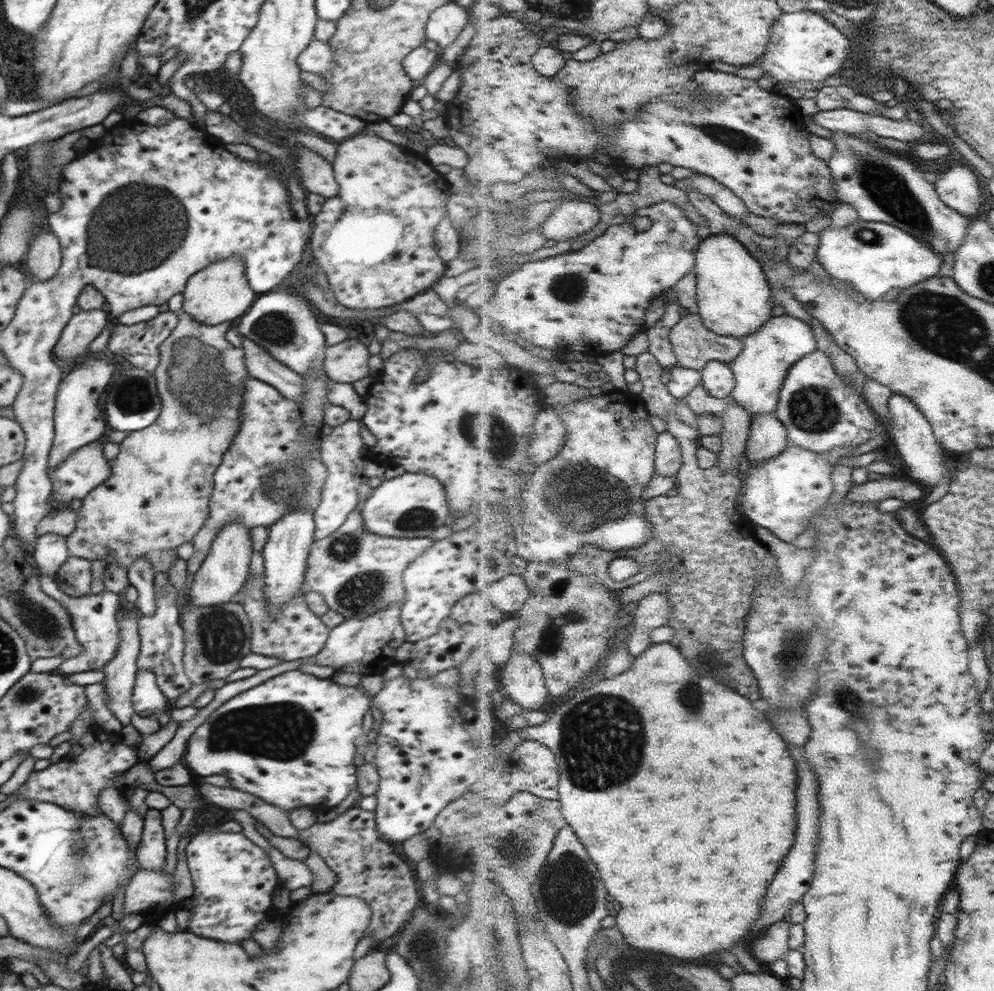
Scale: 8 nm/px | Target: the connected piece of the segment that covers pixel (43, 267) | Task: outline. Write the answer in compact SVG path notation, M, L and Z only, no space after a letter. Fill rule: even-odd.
M47 224L35 232L26 256L26 266L39 281L50 280L58 275L61 268L61 247L58 238Z

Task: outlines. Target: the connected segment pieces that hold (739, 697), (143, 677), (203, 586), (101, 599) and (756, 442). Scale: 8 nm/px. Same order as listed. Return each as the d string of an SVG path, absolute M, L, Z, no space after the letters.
M670 641L667 643L654 643L653 646L648 649L642 656L637 657L634 660L631 668L628 668L628 672L624 672L620 676L614 678L604 678L603 680L597 682L595 685L591 686L590 689L577 690L571 696L574 698L566 698L564 704L554 712L554 716L550 718L547 722L541 726L525 726L522 730L517 730L518 735L515 739L524 739L526 741L533 740L538 741L547 745L555 754L558 756L558 760L561 764L561 801L563 802L563 812L568 822L574 830L580 836L582 842L588 846L594 862L600 866L602 870L602 876L604 876L604 882L610 890L612 896L616 896L616 900L622 902L624 910L618 914L618 928L624 932L628 944L632 944L634 948L638 950L644 950L644 952L660 952L660 954L668 954L668 956L676 956L676 958L682 958L682 960L700 960L704 956L710 956L710 954L716 954L716 952L724 952L724 950L730 950L732 946L736 946L740 940L745 940L749 937L750 932L753 931L754 926L756 926L758 920L762 918L762 914L765 912L764 902L766 902L766 896L770 892L770 884L772 880L776 878L778 870L782 868L784 864L784 858L790 854L792 846L796 844L796 830L798 830L798 812L796 812L796 804L798 804L798 770L796 770L796 760L792 758L792 752L788 750L788 744L784 742L782 734L772 726L770 718L760 712L754 704L750 697L744 696L741 692L736 692L732 690L730 686L718 682L714 676L706 674L698 674L694 670L694 666L690 664L690 660L686 658L685 653L678 650L675 645Z
M138 669L136 671L131 699L135 713L140 716L155 716L159 719L160 715L156 713L162 709L169 710L167 698L158 688L155 674L150 669Z
M226 524L212 540L210 552L187 585L188 602L194 606L214 606L232 601L247 582L253 552L251 530L246 524Z
M53 576L40 577L40 589L50 597L58 600L58 602L66 606L71 616L72 626L74 628L76 640L84 646L84 651L76 657L66 659L60 664L56 673L64 673L65 675L74 674L76 672L89 670L102 670L114 656L120 644L120 625L118 620L118 606L120 606L120 595L104 589L98 594L84 595L74 597L62 592L58 588L58 584Z
M778 412L756 416L747 450L751 466L760 466L770 458L778 458L790 444L789 428Z

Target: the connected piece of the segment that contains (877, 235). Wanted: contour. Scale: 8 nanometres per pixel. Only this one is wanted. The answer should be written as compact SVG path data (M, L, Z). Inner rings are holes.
M860 218L846 228L831 225L820 234L817 261L823 263L834 278L852 284L859 293L874 300L881 300L892 289L903 291L926 282L942 270L943 256L897 225Z

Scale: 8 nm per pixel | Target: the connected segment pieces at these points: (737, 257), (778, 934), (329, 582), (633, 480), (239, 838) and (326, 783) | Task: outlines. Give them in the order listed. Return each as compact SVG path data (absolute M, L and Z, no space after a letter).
M724 233L704 240L697 255L700 313L706 326L722 336L747 336L760 332L772 320L777 299L760 260L738 238Z
M778 921L751 943L754 956L763 962L773 963L784 958L792 949L791 934L793 922Z
M360 508L355 509L332 534L315 540L305 570L305 589L320 592L330 609L345 619L364 619L390 603L402 606L406 590L402 575L410 562L434 544L430 537L392 538L374 536L364 526Z
M613 390L612 392L603 393L600 396L590 395L584 398L582 402L572 402L572 404L558 404L556 409L560 411L560 415L564 416L566 426L568 427L568 438L564 450L548 464L542 465L536 470L536 478L530 484L530 492L526 492L524 498L525 518L519 525L517 530L517 542L519 546L518 559L522 559L524 563L529 563L534 559L547 563L567 563L575 558L586 545L597 548L604 547L608 554L613 551L620 552L626 549L640 548L646 543L650 543L650 539L654 539L654 524L646 518L646 489L654 480L654 475L657 474L657 448L660 434L656 432L654 424L651 420L651 412L641 394L631 394L629 391Z
M202 824L186 846L187 866L194 886L194 907L190 911L185 931L207 939L240 942L254 934L254 929L262 923L262 919L271 918L274 909L272 897L281 883L268 853L248 840L242 832L222 832L216 827Z
M299 669L283 672L266 680L266 682L262 682L262 684L258 684L258 686L254 686L254 688L250 688L250 690L241 692L234 698L230 698L223 706L216 709L208 720L202 720L200 726L187 741L182 763L187 769L194 771L194 773L201 777L225 776L231 788L258 796L258 798L262 798L266 803L276 805L284 810L300 807L316 808L322 805L325 805L326 808L334 808L357 787L357 768L354 764L357 748L354 745L354 740L363 732L364 716L371 709L370 697L372 696L368 695L368 692L361 692L356 687L343 686L329 678L320 679L312 674L301 672Z

